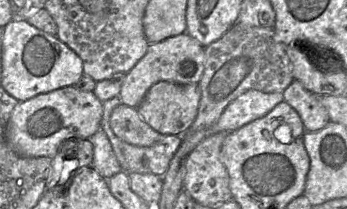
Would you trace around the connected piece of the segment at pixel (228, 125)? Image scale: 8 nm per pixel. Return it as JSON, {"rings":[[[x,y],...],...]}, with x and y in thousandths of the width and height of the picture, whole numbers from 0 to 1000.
{"rings":[[[715,431],[657,498],[622,593],[588,612],[599,622],[599,651],[582,670],[631,632],[677,627],[764,555],[810,488],[818,488],[813,440]]]}

